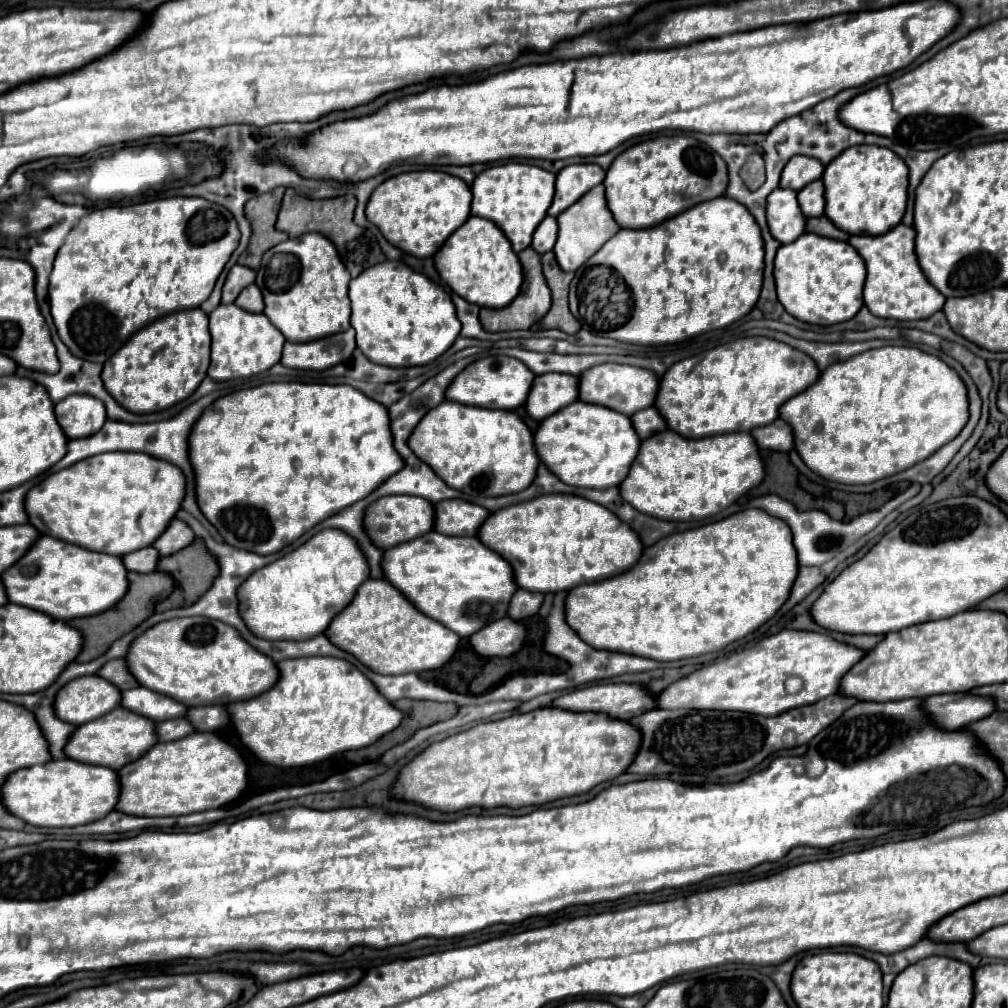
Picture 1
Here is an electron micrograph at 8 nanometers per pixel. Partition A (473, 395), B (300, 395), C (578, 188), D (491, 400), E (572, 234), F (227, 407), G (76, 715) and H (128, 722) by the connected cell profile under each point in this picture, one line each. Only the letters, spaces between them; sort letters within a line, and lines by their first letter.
A D
B F
C
E
G
H

